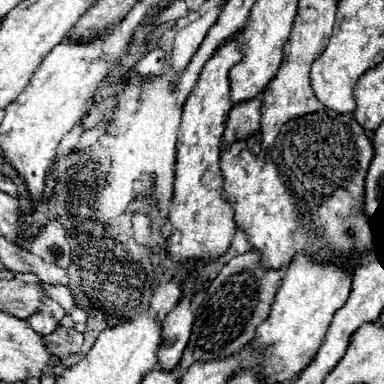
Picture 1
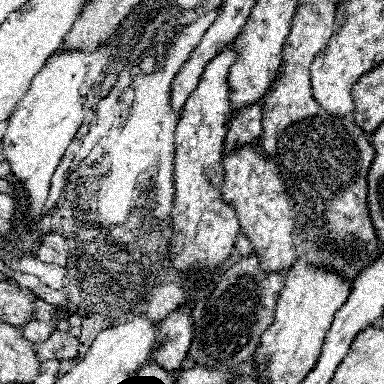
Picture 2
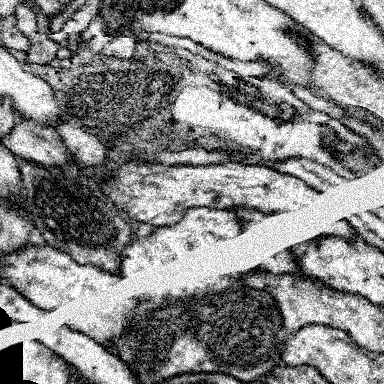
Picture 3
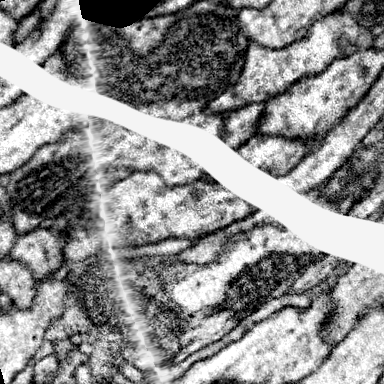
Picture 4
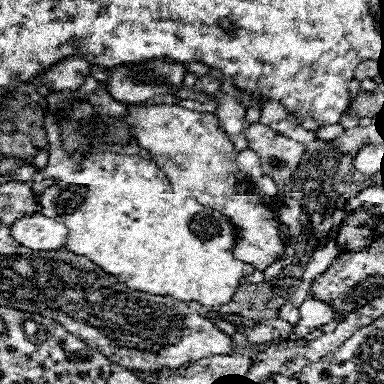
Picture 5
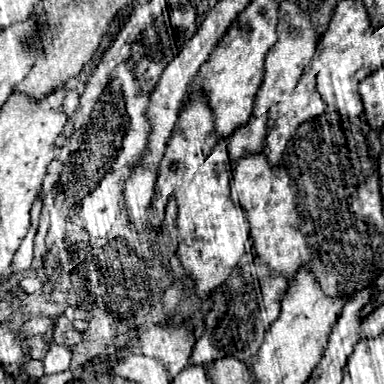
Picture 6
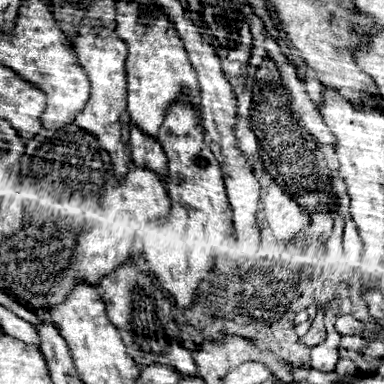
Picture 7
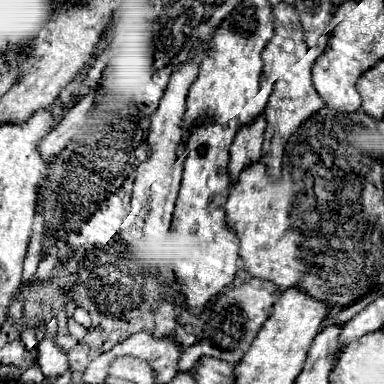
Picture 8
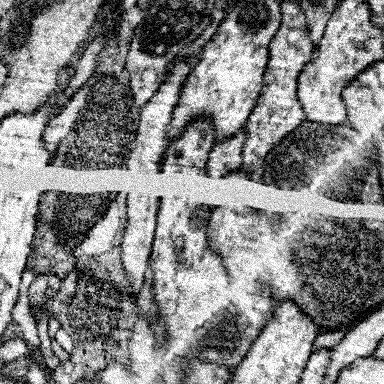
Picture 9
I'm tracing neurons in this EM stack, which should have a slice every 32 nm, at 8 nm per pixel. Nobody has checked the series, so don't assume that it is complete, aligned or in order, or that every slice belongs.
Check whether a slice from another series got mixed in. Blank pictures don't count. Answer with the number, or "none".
5

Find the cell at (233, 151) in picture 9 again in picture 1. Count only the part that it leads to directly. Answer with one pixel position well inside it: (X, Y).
(244, 119)

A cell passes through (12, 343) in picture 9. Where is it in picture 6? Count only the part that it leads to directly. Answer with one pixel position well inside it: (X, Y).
(37, 326)

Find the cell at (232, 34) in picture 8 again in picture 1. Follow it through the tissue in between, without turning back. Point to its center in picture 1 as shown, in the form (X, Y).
(273, 16)

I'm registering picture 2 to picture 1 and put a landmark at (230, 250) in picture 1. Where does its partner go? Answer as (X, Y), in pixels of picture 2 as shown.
(233, 249)

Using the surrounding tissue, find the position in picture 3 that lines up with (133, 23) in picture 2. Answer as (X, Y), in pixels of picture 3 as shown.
(370, 124)

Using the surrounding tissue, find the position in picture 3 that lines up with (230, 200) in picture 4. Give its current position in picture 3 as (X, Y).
(250, 185)

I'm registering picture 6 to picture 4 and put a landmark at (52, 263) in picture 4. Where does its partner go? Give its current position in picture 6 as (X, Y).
(160, 332)

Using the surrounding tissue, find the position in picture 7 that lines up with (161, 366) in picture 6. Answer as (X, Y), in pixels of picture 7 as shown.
(222, 373)

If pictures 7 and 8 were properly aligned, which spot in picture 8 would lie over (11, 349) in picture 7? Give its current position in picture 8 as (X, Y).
(372, 344)

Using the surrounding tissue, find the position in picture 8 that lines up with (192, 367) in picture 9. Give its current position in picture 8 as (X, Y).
(197, 358)

